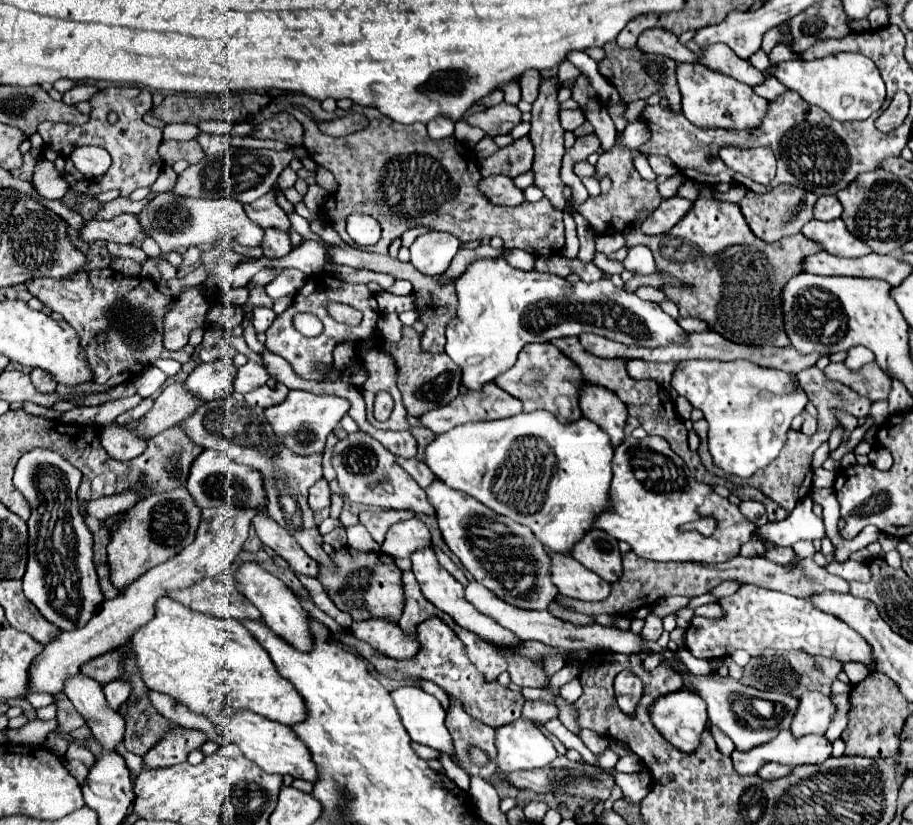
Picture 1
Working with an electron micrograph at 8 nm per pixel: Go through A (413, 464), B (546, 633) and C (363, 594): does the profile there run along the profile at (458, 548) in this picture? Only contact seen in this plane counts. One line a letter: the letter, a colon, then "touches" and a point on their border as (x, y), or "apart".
A: touches (430, 483)
B: touches (506, 601)
C: apart

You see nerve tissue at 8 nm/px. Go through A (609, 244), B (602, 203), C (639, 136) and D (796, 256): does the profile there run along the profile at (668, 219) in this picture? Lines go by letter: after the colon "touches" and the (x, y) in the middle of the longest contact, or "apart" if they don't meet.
A: apart
B: touches (654, 209)
C: apart
D: touches (670, 229)

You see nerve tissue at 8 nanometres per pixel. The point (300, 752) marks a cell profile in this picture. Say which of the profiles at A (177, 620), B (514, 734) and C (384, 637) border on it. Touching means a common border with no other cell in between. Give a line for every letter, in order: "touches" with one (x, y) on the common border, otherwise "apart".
A: touches (253, 713)
B: apart
C: apart

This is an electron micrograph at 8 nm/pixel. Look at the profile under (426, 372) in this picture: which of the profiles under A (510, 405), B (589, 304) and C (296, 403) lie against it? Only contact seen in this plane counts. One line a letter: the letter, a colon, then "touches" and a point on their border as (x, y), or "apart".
A: touches (441, 406)
B: touches (456, 364)
C: apart

